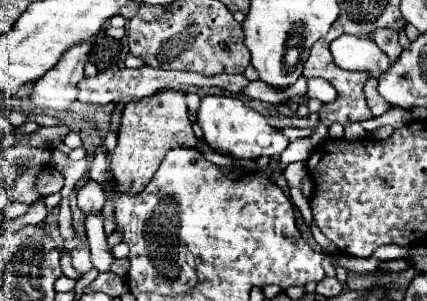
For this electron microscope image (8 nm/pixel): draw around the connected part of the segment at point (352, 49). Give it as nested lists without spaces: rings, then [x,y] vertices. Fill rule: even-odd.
[[[343,34],[331,44],[331,54],[343,70],[367,72],[371,78],[379,78],[389,68],[389,56],[369,38]]]

